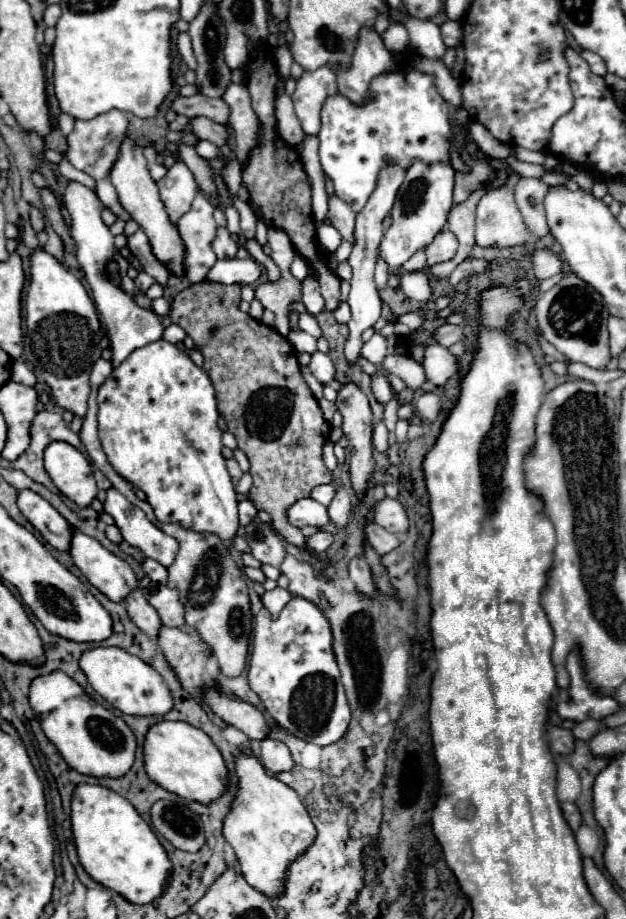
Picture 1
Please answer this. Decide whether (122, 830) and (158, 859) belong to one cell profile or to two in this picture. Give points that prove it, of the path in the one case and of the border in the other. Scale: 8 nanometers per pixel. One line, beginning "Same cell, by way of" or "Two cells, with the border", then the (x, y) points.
Same cell, by way of (141, 849)

